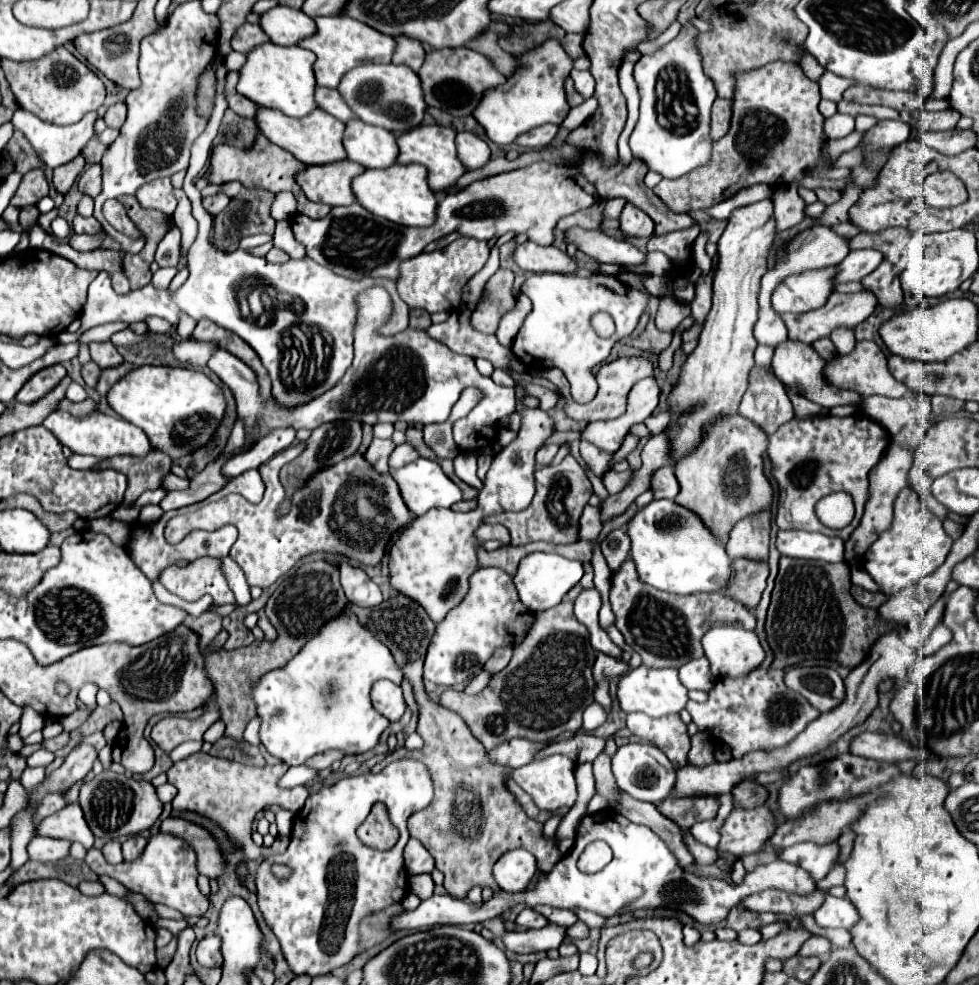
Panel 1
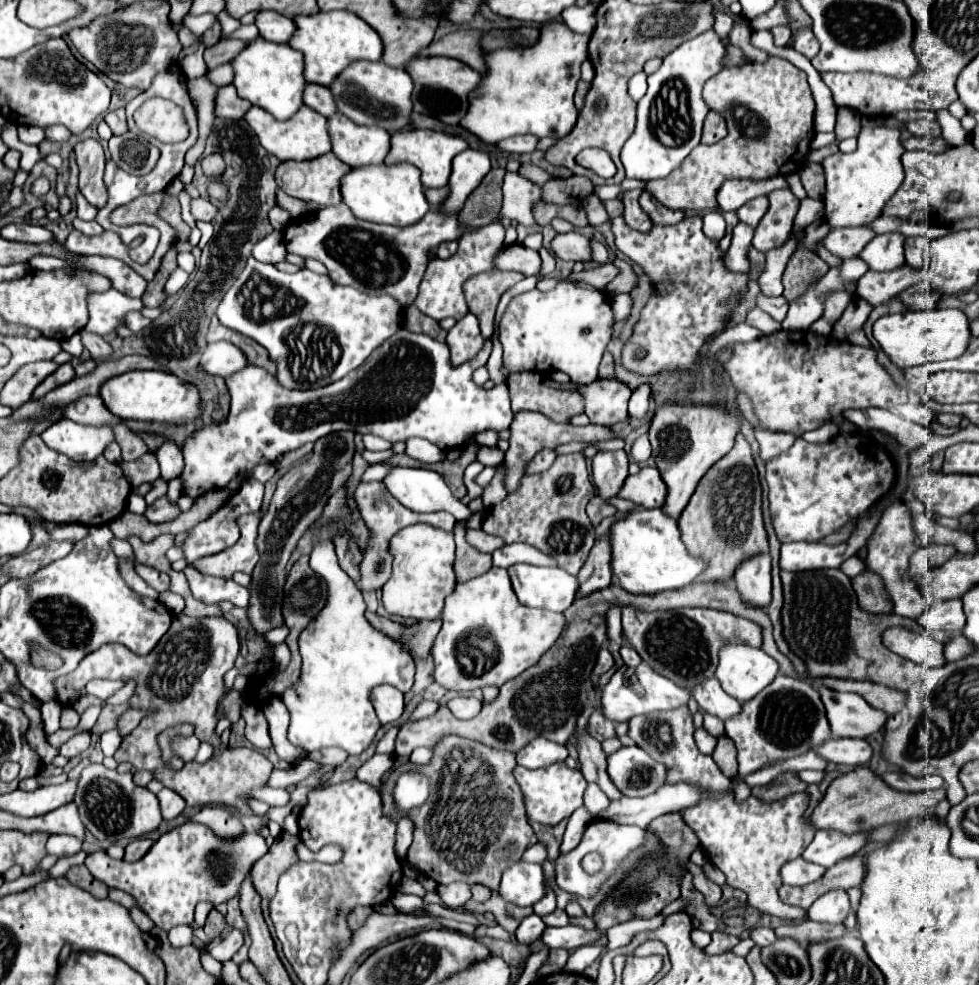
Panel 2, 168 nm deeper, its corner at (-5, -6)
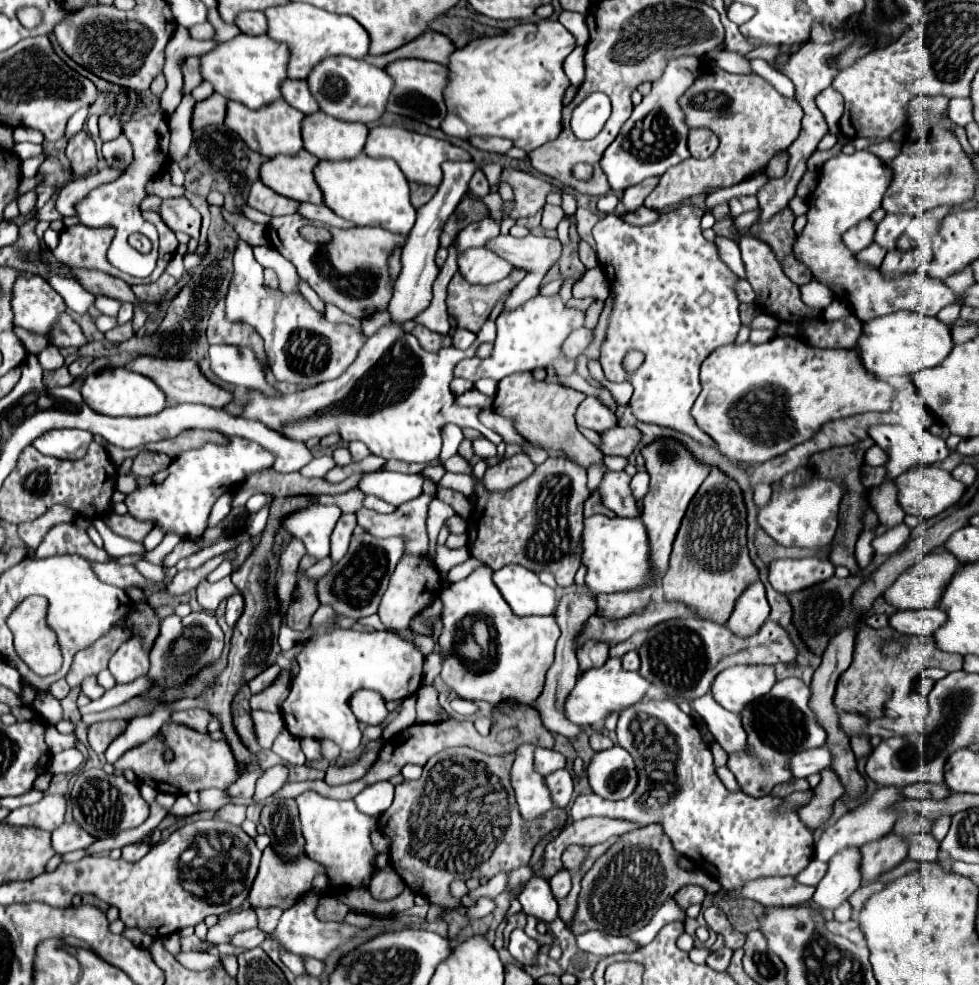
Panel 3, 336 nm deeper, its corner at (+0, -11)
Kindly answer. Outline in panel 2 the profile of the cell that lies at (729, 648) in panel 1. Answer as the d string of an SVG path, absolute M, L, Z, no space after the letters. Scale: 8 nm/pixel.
M727 643L719 651L719 667L715 671L715 677L721 681L721 687L731 697L743 703L753 699L761 689L765 689L765 685L769 685L777 677L777 673L779 673L779 663L771 655L767 655L763 649L743 645L743 643Z

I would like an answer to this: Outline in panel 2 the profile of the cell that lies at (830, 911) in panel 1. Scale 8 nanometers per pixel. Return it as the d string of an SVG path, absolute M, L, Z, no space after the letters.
M829 891L809 907L809 919L819 923L843 923L851 911L845 891Z

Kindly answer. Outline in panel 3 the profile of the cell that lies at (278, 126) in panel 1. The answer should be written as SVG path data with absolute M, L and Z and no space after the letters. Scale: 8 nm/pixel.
M276 100L276 104L272 102L256 112L252 112L250 108L244 108L244 104L228 102L224 124L232 128L232 132L236 132L248 144L248 148L264 154L266 158L272 158L278 154L296 154L298 150L302 150L302 136L300 136L302 118L304 114L300 114L296 108L292 108L284 100Z

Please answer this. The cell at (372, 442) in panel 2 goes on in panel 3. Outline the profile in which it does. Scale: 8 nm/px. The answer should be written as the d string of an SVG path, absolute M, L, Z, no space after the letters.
M356 440L348 444L348 450L350 450L354 462L360 462L362 458L366 458L366 456L370 454L370 450L366 448L366 444L364 444L364 442L356 442Z

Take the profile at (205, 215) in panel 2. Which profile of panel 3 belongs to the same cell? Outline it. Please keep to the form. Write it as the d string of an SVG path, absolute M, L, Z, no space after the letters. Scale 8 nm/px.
M166 198L158 212L172 232L186 232L190 238L200 236L200 212L186 198Z

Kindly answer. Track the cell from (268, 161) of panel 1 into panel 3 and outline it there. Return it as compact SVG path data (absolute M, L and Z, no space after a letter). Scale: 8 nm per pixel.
M222 208L222 215L226 222L236 230L236 234L248 242L250 246L258 246L258 244L266 244L268 242L268 236L266 236L266 228L262 224L256 224L240 214L232 214L232 212L226 211Z

